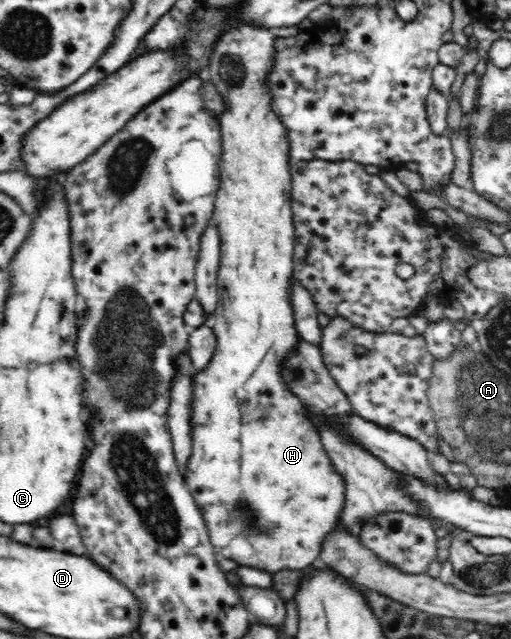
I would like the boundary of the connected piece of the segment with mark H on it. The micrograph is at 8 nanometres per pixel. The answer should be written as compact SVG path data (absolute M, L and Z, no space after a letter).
M235 19L229 21L223 36L215 43L214 50L209 57L209 66L205 75L212 80L218 94L224 97L226 110L220 114L222 132L222 156L219 162L220 184L215 198L212 221L218 229L220 237L220 268L218 268L218 302L213 316L205 323L216 333L216 346L214 356L209 365L202 371L193 375L194 388L191 402L192 423L192 454L190 455L184 479L194 500L198 502L205 525L208 527L210 543L214 546L217 556L229 558L237 562L239 566L250 566L258 570L265 570L271 575L278 570L299 570L305 572L314 561L320 557L326 534L340 524L341 513L343 513L346 501L346 488L342 475L332 465L332 459L328 457L324 445L318 436L318 428L312 424L308 417L309 409L294 392L288 389L288 385L282 381L282 362L288 356L290 350L294 350L300 338L299 332L294 326L294 309L290 304L290 284L293 282L293 254L294 254L294 221L291 202L291 163L289 156L290 141L287 138L286 127L280 122L275 112L271 109L272 98L269 84L267 83L272 70L274 70L275 45L277 37L270 30L262 29L260 26L252 27L248 22L240 22Z

